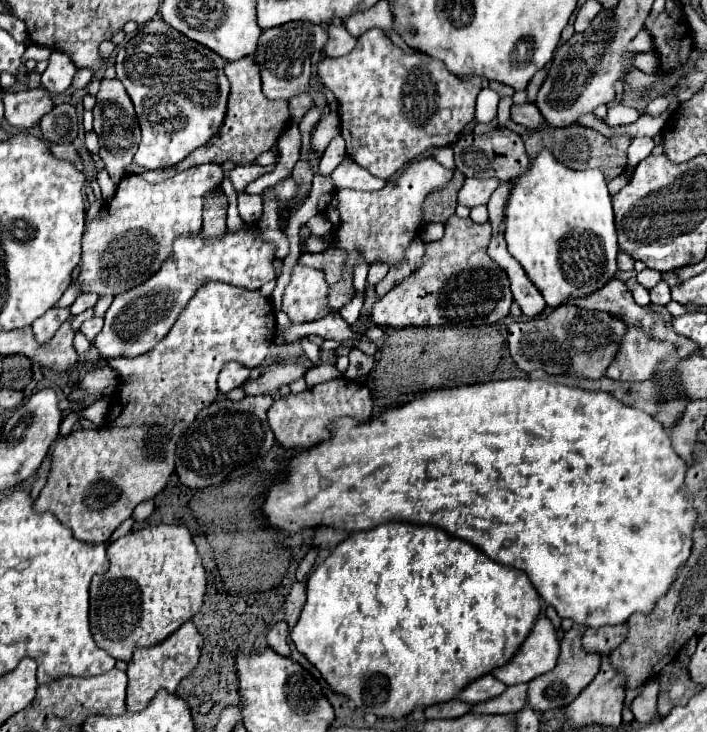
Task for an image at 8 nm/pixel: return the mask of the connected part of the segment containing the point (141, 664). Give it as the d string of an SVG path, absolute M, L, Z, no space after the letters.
M187 621L175 633L171 633L165 641L161 641L159 645L145 647L145 649L143 647L135 649L133 659L131 659L129 667L127 667L127 675L129 675L127 709L129 711L145 709L159 689L167 689L169 693L175 693L179 681L185 675L189 675L193 671L193 667L197 665L199 655L201 655L201 647L203 647L201 633L197 631L193 621Z

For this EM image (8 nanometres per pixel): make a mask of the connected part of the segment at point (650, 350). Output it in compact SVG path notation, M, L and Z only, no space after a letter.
M627 325L619 351L607 369L607 377L619 381L645 381L677 347L669 341L649 337L639 325Z

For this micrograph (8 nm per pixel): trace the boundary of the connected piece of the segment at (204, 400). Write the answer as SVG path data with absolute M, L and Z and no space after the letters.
M209 281L205 283L203 287L197 289L197 293L191 297L191 301L187 303L187 307L179 313L173 329L165 335L165 339L161 339L149 353L143 353L135 359L111 359L109 365L113 369L119 371L121 375L121 385L117 387L113 399L111 399L111 407L109 407L109 413L105 417L105 423L99 427L99 429L79 429L79 431L73 431L71 435L67 435L65 439L61 439L53 453L51 453L51 471L49 471L49 477L47 477L47 483L45 487L41 489L39 497L35 499L35 511L43 513L43 511L53 511L53 515L57 515L57 519L61 519L61 523L65 523L67 527L71 527L73 535L81 541L89 541L89 543L105 543L111 533L125 521L131 517L133 509L147 501L147 499L155 499L167 485L169 477L175 473L175 451L177 451L177 445L183 437L183 433L187 431L187 427L195 421L197 413L205 407L209 407L215 397L217 397L217 375L221 371L221 367L229 361L237 361L239 365L249 365L249 369L261 365L265 361L265 357L269 355L269 345L273 343L273 337L275 337L275 313L273 313L273 307L271 307L271 301L265 299L259 291L249 291L249 289L243 289L243 287L233 287L229 283L223 283L223 281Z

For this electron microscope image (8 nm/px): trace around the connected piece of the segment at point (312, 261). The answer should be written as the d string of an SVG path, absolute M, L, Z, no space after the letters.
M330 247L324 253L301 253L297 263L323 270L327 283L331 285L341 278L341 269L343 269L345 259L347 256L343 249Z

